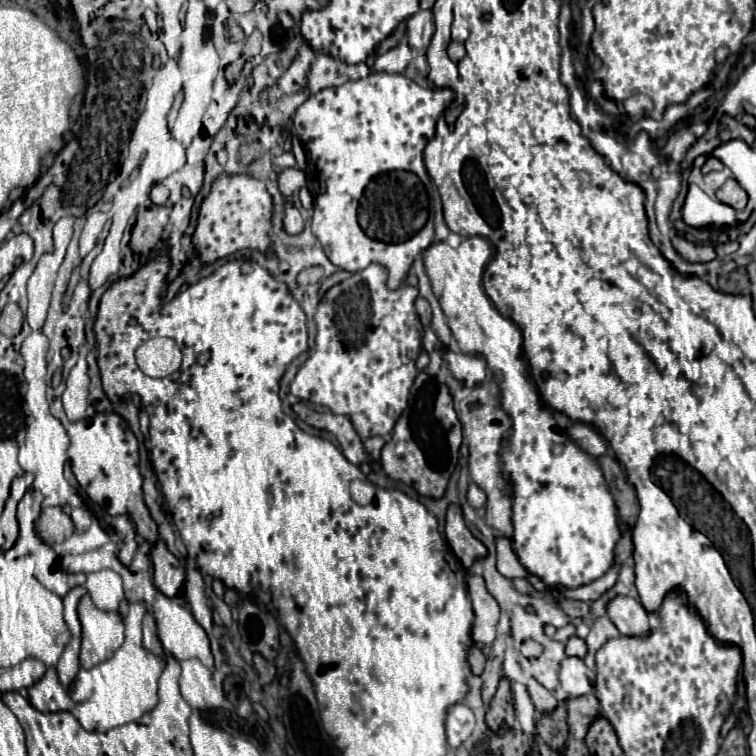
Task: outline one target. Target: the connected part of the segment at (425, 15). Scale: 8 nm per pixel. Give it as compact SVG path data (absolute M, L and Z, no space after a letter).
M420 10L420 12L416 12L412 18L408 18L408 36L412 38L412 40L410 40L410 46L412 46L414 50L424 50L424 48L428 48L428 36L432 36L432 34L434 34L434 16L432 16L430 10Z

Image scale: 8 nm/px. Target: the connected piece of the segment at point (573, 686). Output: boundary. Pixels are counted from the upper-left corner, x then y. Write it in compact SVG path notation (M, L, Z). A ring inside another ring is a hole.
M564 658L560 666L560 684L564 692L572 698L586 696L594 692L594 680L596 674L586 668L584 660L580 658Z

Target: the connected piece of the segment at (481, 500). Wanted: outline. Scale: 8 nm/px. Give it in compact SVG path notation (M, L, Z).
M470 484L470 488L468 488L468 504L472 508L482 508L486 504L486 496L480 488L476 488L476 484Z

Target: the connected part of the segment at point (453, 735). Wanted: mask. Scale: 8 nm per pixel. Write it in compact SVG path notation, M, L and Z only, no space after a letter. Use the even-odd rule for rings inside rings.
M456 704L448 710L448 718L446 718L446 736L448 736L448 744L452 748L458 748L464 740L470 738L470 734L474 732L476 726L476 718L474 712L466 706L466 704Z

